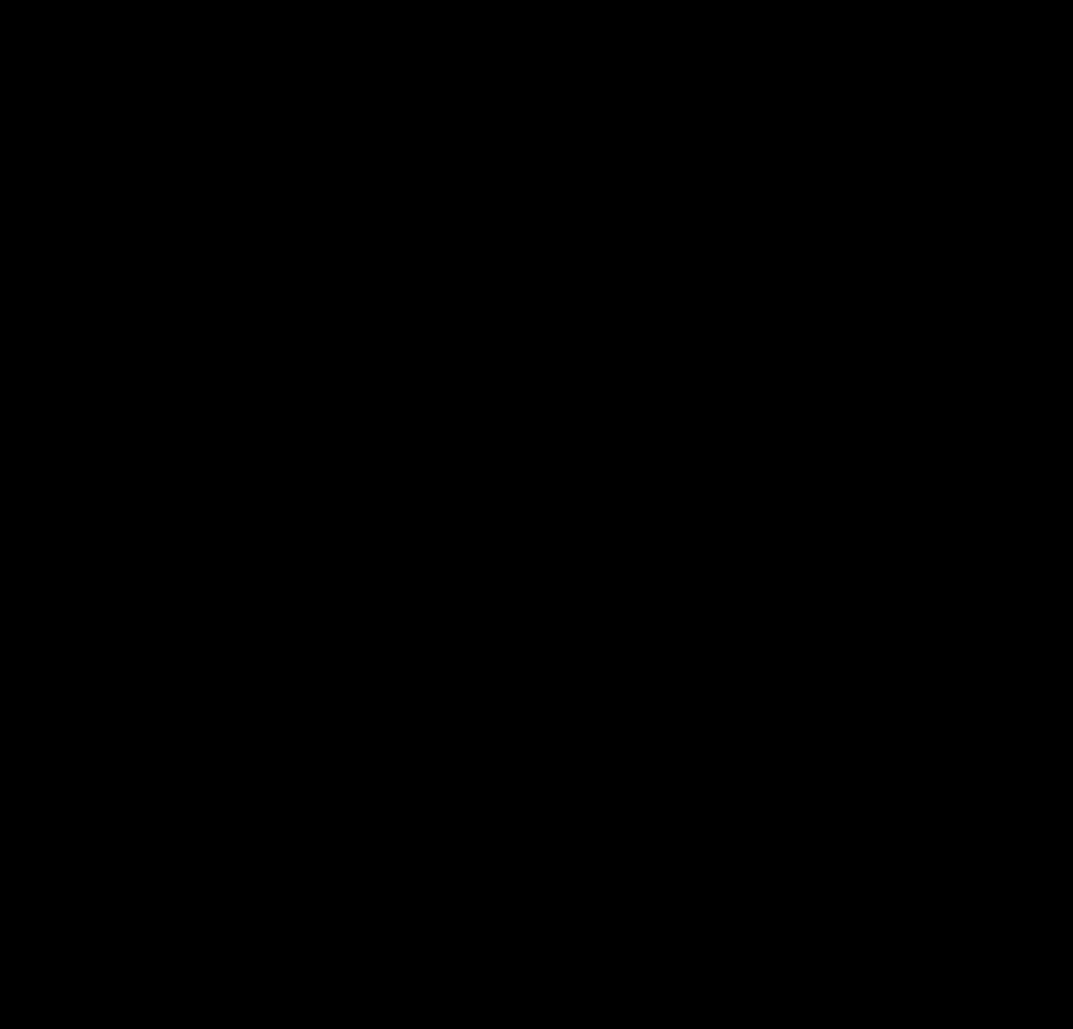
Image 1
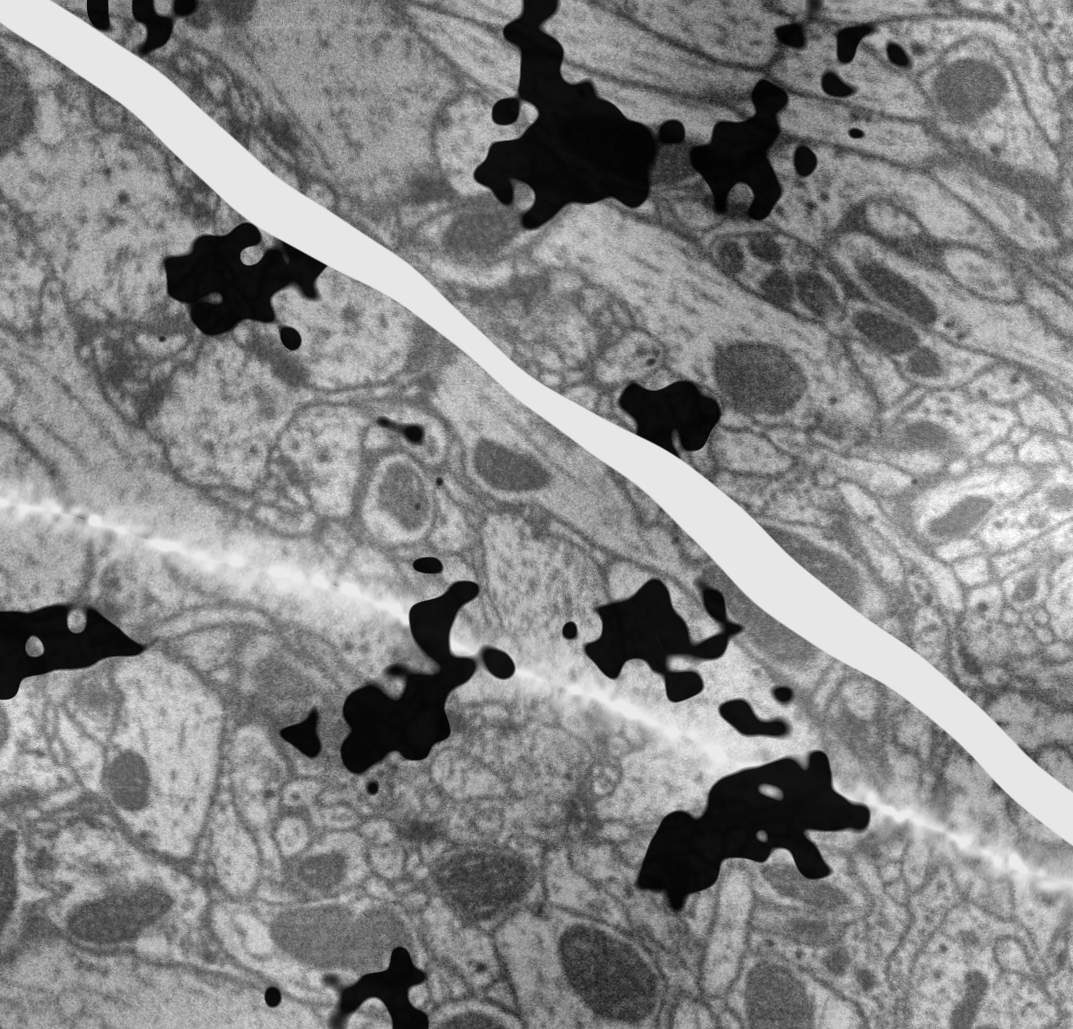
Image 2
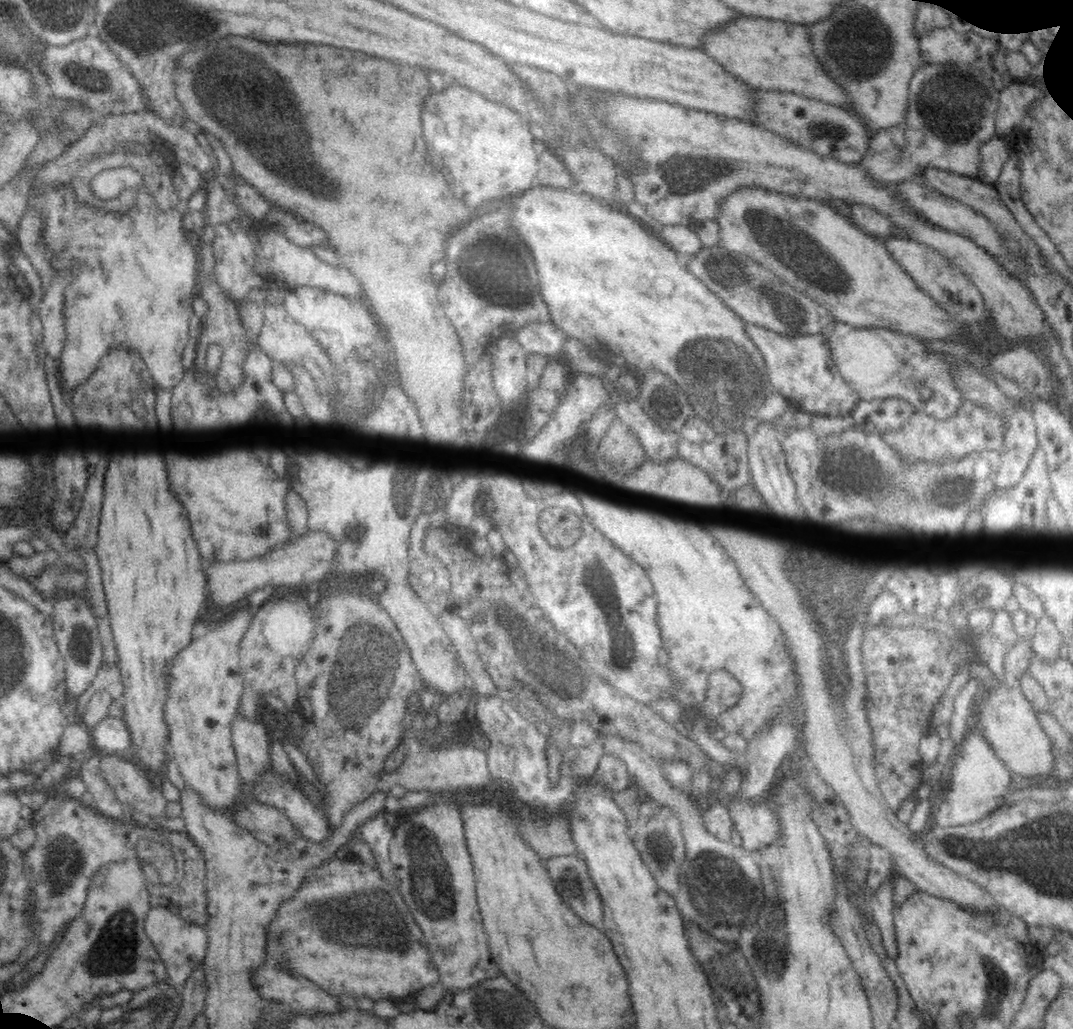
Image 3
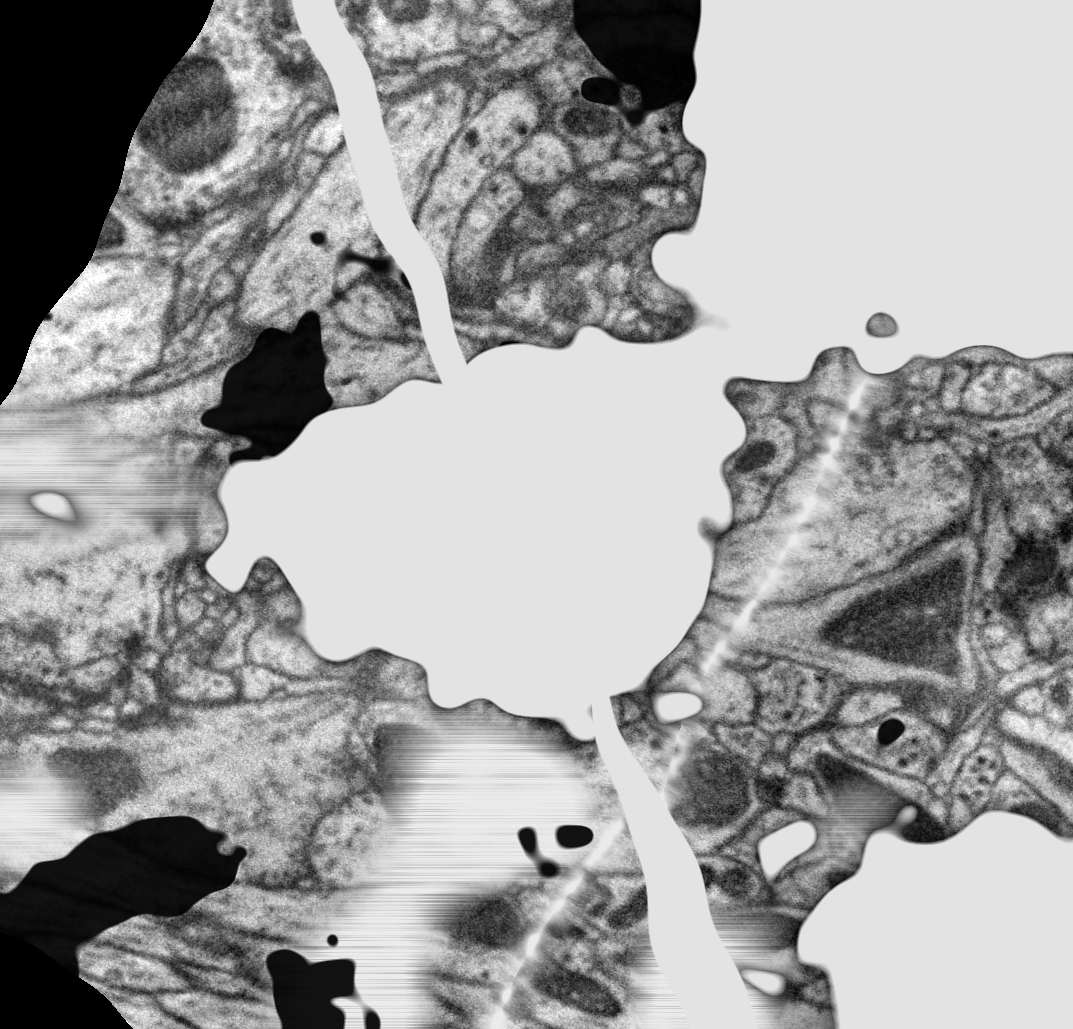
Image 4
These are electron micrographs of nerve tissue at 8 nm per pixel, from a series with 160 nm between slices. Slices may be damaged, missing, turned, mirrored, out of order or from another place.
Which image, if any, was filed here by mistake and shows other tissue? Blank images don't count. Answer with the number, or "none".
none

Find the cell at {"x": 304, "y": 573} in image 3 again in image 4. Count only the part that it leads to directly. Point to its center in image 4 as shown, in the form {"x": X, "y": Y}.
{"x": 364, "y": 309}

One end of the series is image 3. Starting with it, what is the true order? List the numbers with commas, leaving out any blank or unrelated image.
3, 4, 2

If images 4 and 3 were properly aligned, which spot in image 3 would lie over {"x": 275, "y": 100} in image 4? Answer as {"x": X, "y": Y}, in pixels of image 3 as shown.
{"x": 37, "y": 731}

